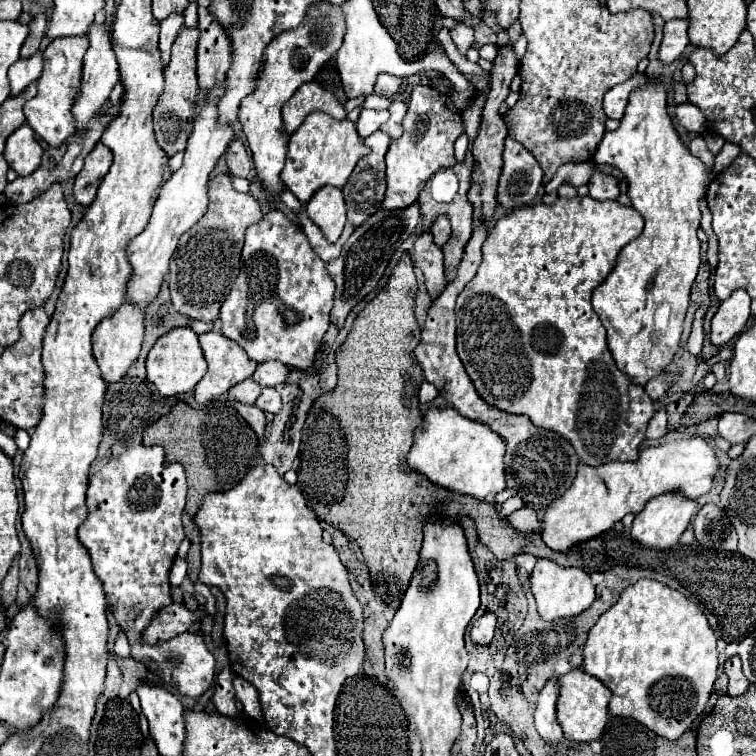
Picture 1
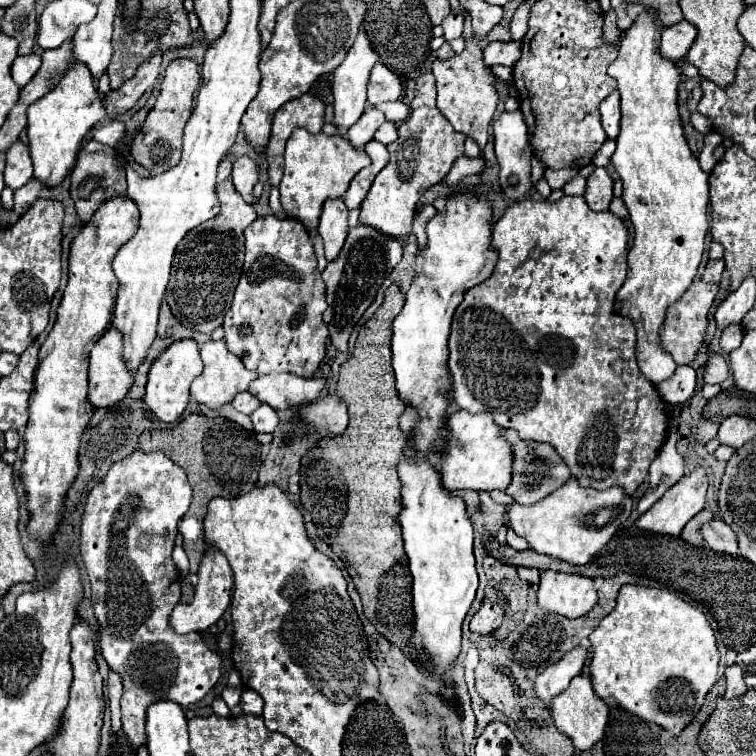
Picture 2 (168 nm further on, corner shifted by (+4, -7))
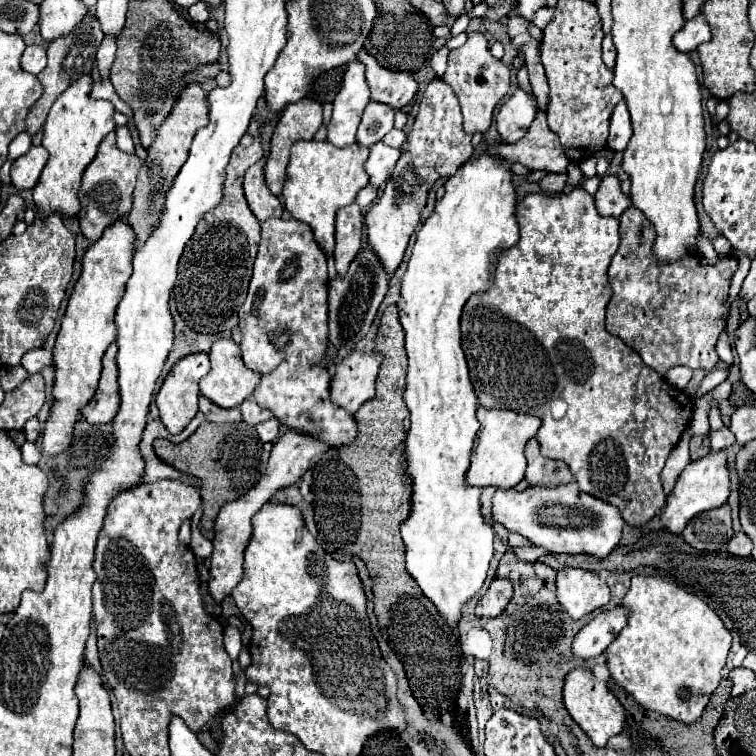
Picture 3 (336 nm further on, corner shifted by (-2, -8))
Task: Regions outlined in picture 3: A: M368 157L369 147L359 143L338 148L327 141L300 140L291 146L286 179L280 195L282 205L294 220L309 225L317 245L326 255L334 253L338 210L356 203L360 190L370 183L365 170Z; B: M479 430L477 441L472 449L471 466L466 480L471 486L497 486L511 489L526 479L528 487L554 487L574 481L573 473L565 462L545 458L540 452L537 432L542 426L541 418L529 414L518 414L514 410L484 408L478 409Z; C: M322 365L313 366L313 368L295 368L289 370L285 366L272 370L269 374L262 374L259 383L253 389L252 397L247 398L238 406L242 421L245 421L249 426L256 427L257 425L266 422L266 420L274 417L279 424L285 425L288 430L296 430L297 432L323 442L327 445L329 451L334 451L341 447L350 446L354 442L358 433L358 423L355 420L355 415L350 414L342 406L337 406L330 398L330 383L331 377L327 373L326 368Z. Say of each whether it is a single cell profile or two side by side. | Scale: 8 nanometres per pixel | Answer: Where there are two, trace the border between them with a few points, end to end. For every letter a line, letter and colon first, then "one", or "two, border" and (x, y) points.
A: one
B: two, border (535, 438), (533, 437), (524, 447), (526, 459), (525, 478)
C: two, border (251, 397), (263, 408), (266, 408), (272, 416)

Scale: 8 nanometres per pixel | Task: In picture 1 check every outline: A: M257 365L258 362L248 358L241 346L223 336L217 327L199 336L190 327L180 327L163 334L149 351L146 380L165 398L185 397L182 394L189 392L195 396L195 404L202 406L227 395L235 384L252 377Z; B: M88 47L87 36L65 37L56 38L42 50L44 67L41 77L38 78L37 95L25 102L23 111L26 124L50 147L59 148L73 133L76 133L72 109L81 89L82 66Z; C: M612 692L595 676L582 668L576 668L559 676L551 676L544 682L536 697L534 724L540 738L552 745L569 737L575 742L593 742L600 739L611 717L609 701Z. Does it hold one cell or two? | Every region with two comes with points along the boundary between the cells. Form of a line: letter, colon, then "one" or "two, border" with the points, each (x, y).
A: two, border (198, 336), (198, 342), (207, 368), (194, 386), (192, 394)
B: one
C: two, border (560, 677), (558, 679), (559, 690), (555, 703), (555, 714), (565, 735)

